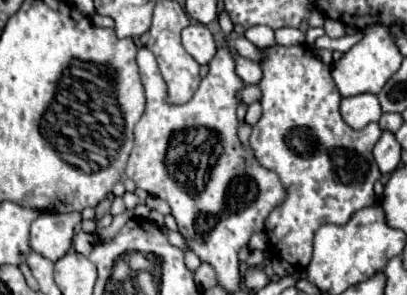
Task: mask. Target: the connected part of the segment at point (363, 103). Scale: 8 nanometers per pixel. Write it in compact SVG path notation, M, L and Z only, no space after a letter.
M362 93L358 97L346 97L340 105L340 115L352 129L364 129L368 123L378 121L382 111L378 97L372 93Z

